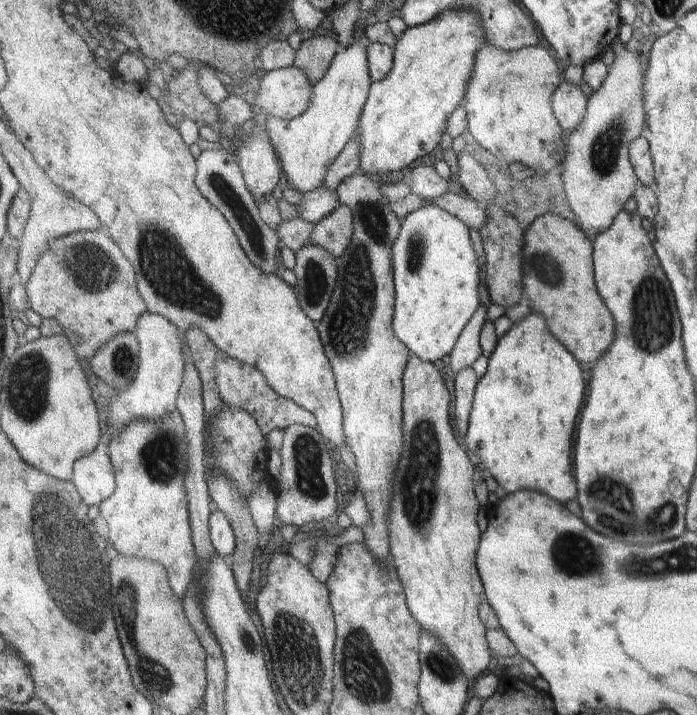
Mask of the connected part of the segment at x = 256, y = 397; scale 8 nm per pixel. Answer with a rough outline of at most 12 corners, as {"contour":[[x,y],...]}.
{"contour":[[215,362],[219,393],[265,434],[318,417],[275,392],[258,368]]}

